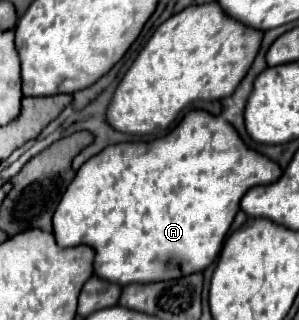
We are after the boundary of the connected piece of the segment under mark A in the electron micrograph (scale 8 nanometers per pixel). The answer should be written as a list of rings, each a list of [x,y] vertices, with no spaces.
[[[192,110],[188,112],[182,122],[172,130],[168,132],[166,136],[158,138],[158,140],[152,140],[152,142],[122,142],[122,144],[114,144],[114,146],[108,146],[104,148],[100,154],[92,156],[88,162],[84,162],[80,166],[80,170],[76,172],[72,184],[66,188],[54,216],[52,216],[52,228],[54,228],[54,238],[56,238],[56,244],[62,244],[62,248],[66,246],[80,246],[80,244],[88,244],[94,248],[96,256],[94,256],[94,274],[108,280],[108,282],[114,282],[114,284],[120,284],[120,286],[126,286],[126,284],[150,284],[150,282],[160,282],[160,280],[174,280],[174,278],[180,278],[180,276],[190,276],[192,272],[204,272],[220,254],[222,250],[222,242],[234,222],[234,216],[240,208],[240,198],[250,190],[254,188],[256,184],[270,184],[270,182],[276,182],[276,178],[282,176],[282,170],[278,164],[274,164],[272,160],[268,160],[266,156],[260,156],[258,152],[250,150],[242,138],[238,136],[238,132],[228,124],[224,122],[224,118],[218,118],[218,116],[212,116],[208,112],[202,112],[202,110]]]

